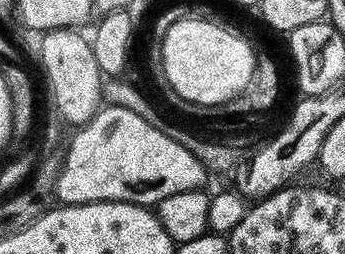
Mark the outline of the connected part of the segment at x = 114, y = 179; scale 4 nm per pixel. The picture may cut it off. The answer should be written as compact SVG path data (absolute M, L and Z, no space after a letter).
M119 106L102 107L86 124L76 129L73 141L68 141L65 149L65 161L57 175L55 196L62 205L98 204L104 200L127 202L128 204L144 204L156 206L167 194L179 194L183 190L204 189L206 168L187 150L187 146L179 146L175 138L163 134L147 118L139 118L135 110L123 110Z

